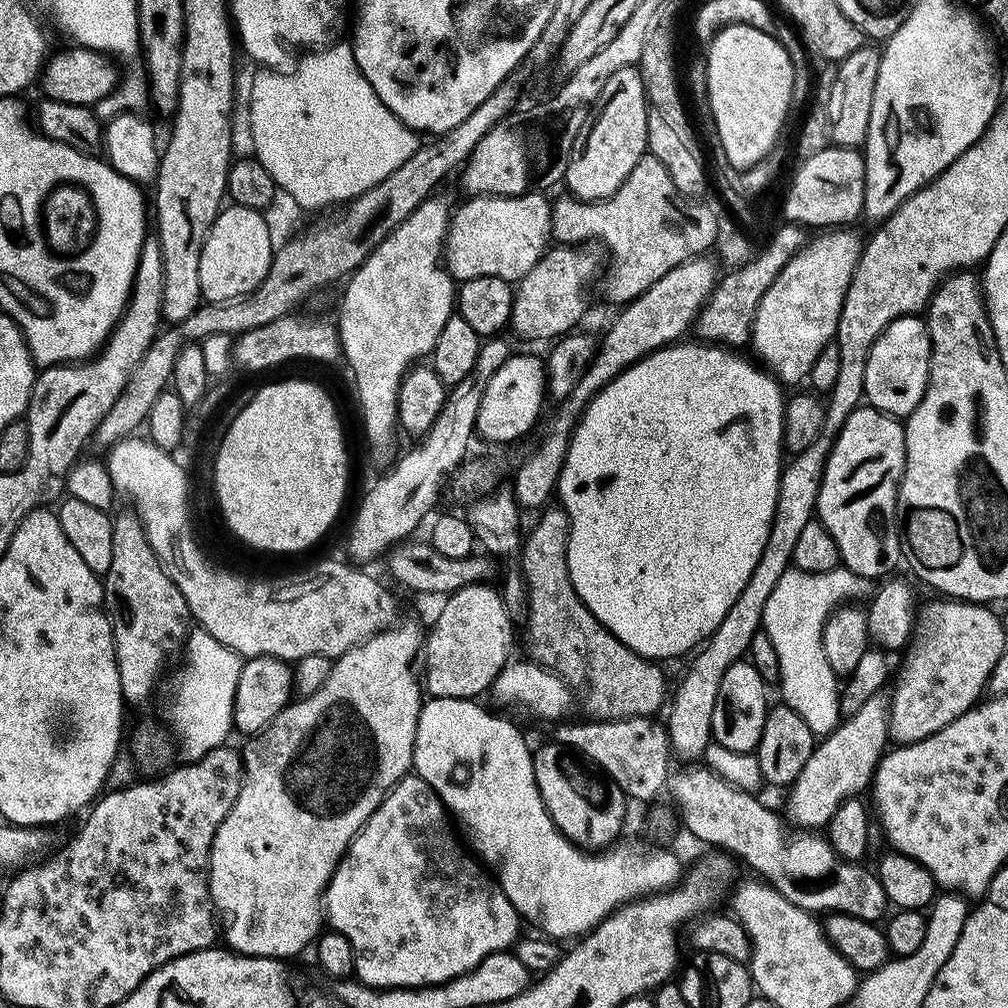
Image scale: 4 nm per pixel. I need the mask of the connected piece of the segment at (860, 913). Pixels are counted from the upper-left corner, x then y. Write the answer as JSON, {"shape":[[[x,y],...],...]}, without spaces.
{"shape":[[[684,766],[684,769],[681,772],[676,772],[672,776],[672,796],[674,799],[680,803],[680,812],[678,808],[678,816],[682,821],[683,827],[684,824],[689,828],[690,831],[693,832],[694,835],[697,836],[698,839],[701,840],[704,844],[718,844],[719,849],[728,850],[724,848],[730,848],[732,851],[737,852],[738,855],[742,856],[746,863],[749,864],[750,867],[753,868],[756,873],[759,874],[767,883],[771,884],[778,891],[781,892],[782,895],[785,896],[790,902],[794,904],[794,906],[801,907],[802,910],[808,911],[813,914],[821,914],[820,912],[824,912],[823,914],[843,914],[846,916],[854,916],[862,919],[862,921],[877,923],[878,919],[880,919],[885,910],[888,910],[889,902],[888,896],[885,894],[884,889],[881,886],[881,882],[879,877],[872,871],[872,873],[864,868],[865,865],[862,865],[858,862],[849,862],[847,860],[841,860],[840,855],[832,848],[832,845],[828,843],[827,839],[823,835],[820,834],[809,834],[807,831],[800,830],[795,834],[796,837],[793,838],[791,844],[788,842],[787,836],[784,834],[783,830],[780,829],[780,820],[775,816],[774,813],[771,812],[770,809],[767,808],[766,805],[763,804],[760,800],[755,800],[753,793],[751,791],[735,788],[733,784],[728,783],[728,781],[722,779],[722,777],[717,773],[712,771],[711,767],[704,766],[704,768],[696,768],[700,766]]]}

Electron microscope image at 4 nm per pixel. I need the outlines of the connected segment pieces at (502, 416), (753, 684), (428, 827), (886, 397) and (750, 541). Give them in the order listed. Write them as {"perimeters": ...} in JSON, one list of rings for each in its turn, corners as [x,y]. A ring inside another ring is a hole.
{"perimeters":[[[[509,355],[508,361],[489,378],[487,386],[484,387],[482,402],[478,406],[476,415],[475,435],[484,440],[489,440],[492,444],[508,444],[511,440],[516,440],[519,436],[524,436],[536,424],[536,419],[540,416],[540,407],[546,401],[546,364],[543,359],[536,356],[516,356]]],[[[751,659],[734,662],[726,674],[722,674],[722,686],[718,690],[718,702],[714,706],[712,739],[719,747],[731,752],[755,753],[762,738],[762,726],[770,707],[766,682],[753,666]]],[[[417,774],[403,776],[385,796],[378,810],[374,810],[372,817],[364,823],[364,829],[356,833],[328,884],[323,903],[327,923],[331,931],[341,932],[350,942],[354,953],[355,975],[373,988],[427,988],[434,984],[444,984],[448,980],[453,980],[455,976],[465,976],[469,970],[479,966],[490,954],[511,949],[521,935],[521,916],[503,893],[499,881],[489,875],[475,859],[472,861],[464,853],[465,845],[463,843],[460,845],[452,837],[452,832],[448,829],[448,818],[450,820],[450,812],[440,800],[439,794],[431,788],[430,782],[426,782]]],[[[919,315],[903,316],[890,326],[872,344],[866,362],[864,395],[867,403],[889,416],[907,418],[922,402],[922,394],[928,385],[928,371],[932,357],[932,343],[928,337],[928,325]]],[[[673,342],[665,347],[652,352],[649,356],[644,356],[637,364],[632,364],[618,378],[611,380],[595,398],[590,401],[580,415],[576,428],[572,431],[572,441],[566,454],[566,462],[560,471],[559,489],[564,497],[558,500],[559,505],[568,515],[568,569],[574,590],[580,595],[580,601],[585,604],[590,611],[602,622],[611,632],[616,635],[622,643],[630,650],[634,650],[640,656],[646,657],[653,662],[665,662],[672,660],[675,656],[687,657],[697,646],[703,645],[708,637],[718,630],[722,618],[726,618],[726,610],[738,602],[738,594],[742,594],[742,586],[750,582],[750,574],[754,574],[754,566],[758,566],[758,558],[762,558],[762,550],[768,541],[768,535],[772,529],[772,519],[776,513],[776,503],[778,502],[778,490],[780,489],[780,473],[782,471],[782,460],[780,464],[780,452],[785,451],[784,447],[784,405],[786,403],[785,393],[782,391],[782,385],[771,372],[765,370],[759,363],[751,364],[744,356],[736,350],[729,350],[727,347],[717,346],[715,343],[695,342],[696,344],[684,344],[685,342]]]]}

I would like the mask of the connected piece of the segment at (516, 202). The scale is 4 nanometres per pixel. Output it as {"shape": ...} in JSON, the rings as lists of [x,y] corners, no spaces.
{"shape":[[[547,195],[473,196],[453,211],[446,241],[446,267],[457,281],[493,276],[519,282],[539,262],[552,236],[552,204]]]}

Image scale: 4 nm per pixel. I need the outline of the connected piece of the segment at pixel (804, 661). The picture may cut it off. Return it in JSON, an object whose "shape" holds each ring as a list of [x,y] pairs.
{"shape":[[[843,566],[829,572],[789,570],[782,574],[782,578],[778,578],[774,594],[766,598],[762,631],[768,635],[770,642],[774,642],[774,650],[778,654],[778,687],[784,695],[781,696],[783,703],[802,714],[817,737],[823,738],[833,732],[842,719],[838,677],[834,670],[830,670],[830,662],[826,662],[826,650],[822,648],[824,627],[834,610],[849,602],[860,602],[873,588],[873,581]]]}

